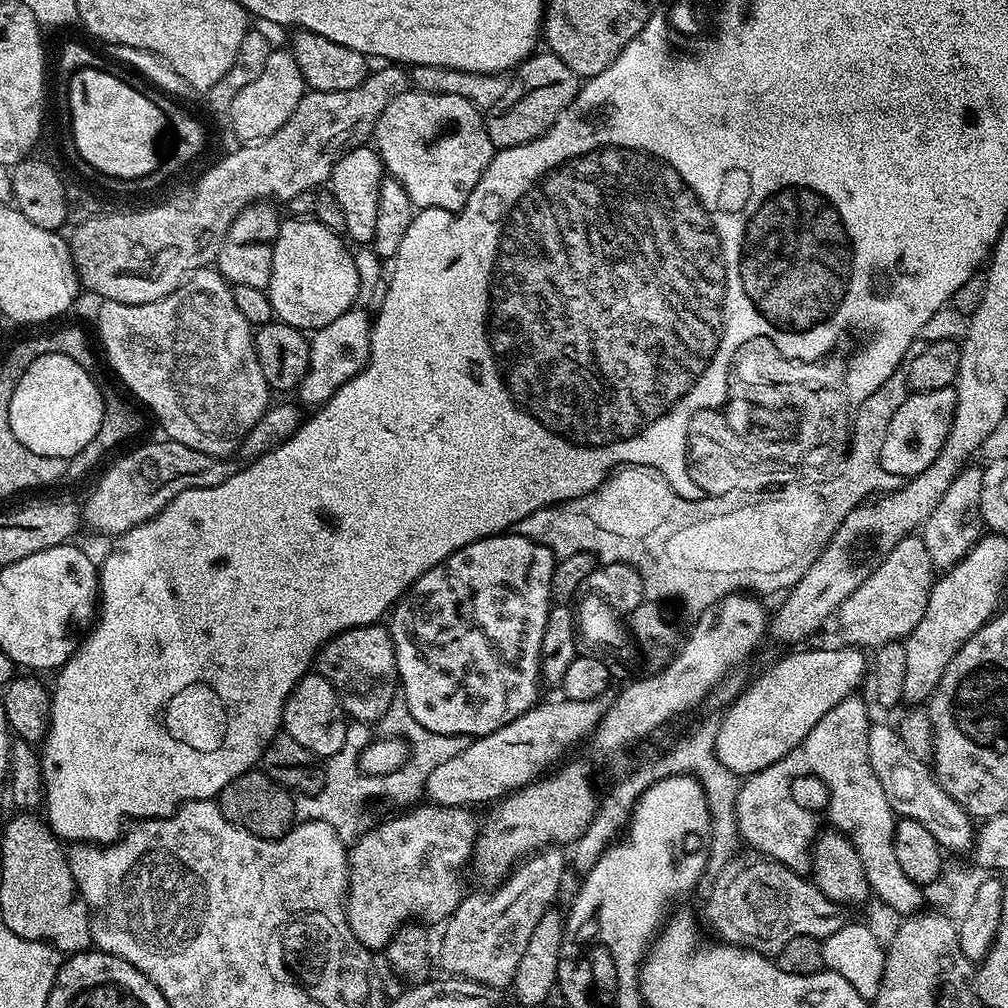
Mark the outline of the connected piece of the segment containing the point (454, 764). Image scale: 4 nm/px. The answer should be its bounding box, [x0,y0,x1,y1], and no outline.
[424,698,609,808]

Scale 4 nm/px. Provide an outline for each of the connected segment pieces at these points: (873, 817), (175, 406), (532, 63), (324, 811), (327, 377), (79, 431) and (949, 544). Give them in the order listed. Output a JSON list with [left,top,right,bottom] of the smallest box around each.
[[736,694,925,918],[96,267,270,458],[486,50,581,149],[295,722,412,834],[298,306,372,406],[10,354,103,462],[922,466,982,570]]

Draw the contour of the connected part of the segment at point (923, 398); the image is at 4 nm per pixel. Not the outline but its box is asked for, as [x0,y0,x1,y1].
[881,387,956,478]

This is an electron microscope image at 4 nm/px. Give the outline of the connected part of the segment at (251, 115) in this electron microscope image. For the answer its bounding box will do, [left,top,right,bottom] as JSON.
[226,50,306,142]

